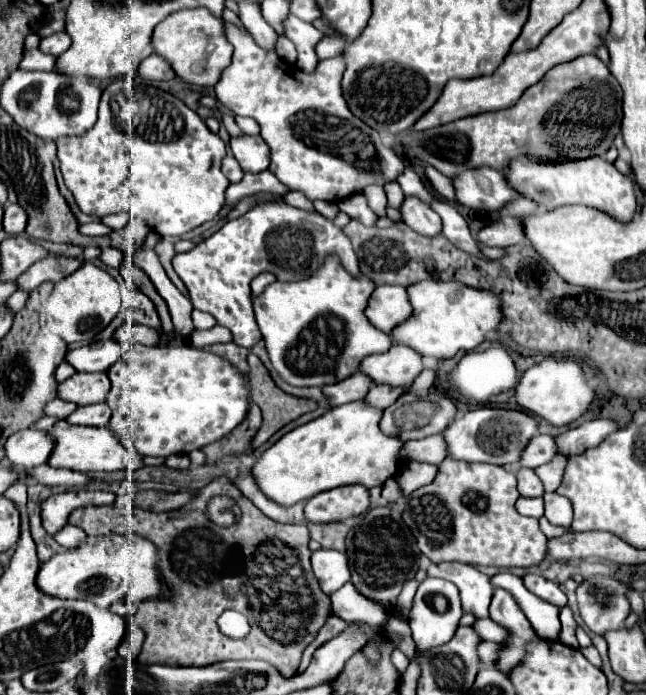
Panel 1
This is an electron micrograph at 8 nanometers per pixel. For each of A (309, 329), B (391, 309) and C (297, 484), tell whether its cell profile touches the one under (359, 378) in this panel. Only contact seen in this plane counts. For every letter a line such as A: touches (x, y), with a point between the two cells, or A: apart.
A: touches (341, 380)
B: apart
C: touches (347, 403)

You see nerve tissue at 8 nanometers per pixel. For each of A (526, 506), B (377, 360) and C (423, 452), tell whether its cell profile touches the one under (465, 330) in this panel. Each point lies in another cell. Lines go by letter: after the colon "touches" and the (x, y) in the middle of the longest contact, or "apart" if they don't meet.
A: apart
B: touches (410, 347)
C: apart

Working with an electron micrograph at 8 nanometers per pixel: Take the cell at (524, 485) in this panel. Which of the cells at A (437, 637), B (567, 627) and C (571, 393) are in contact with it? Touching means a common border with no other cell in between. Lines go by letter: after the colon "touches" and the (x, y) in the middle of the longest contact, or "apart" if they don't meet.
A: apart
B: apart
C: apart

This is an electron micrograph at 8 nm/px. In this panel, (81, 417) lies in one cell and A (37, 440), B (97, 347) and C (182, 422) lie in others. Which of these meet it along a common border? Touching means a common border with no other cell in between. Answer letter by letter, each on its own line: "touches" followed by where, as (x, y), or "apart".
A: apart
B: apart
C: touches (111, 411)

